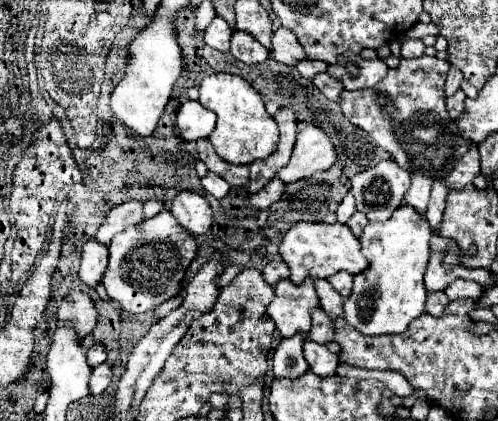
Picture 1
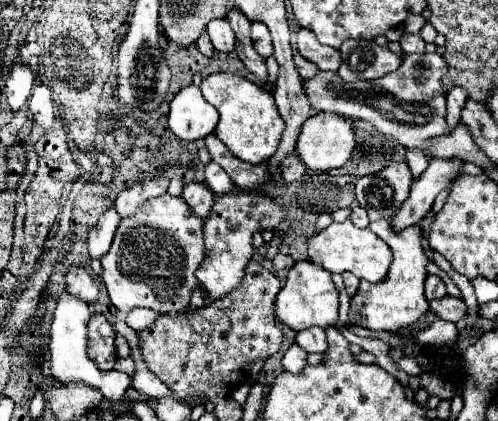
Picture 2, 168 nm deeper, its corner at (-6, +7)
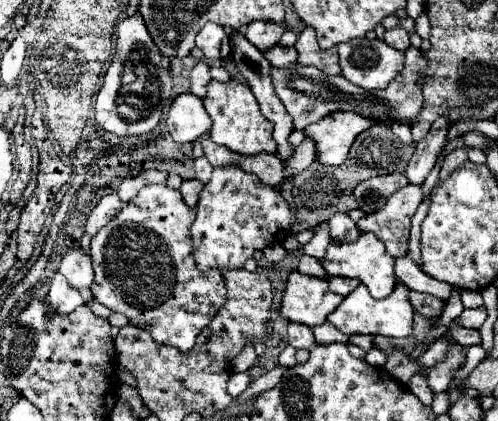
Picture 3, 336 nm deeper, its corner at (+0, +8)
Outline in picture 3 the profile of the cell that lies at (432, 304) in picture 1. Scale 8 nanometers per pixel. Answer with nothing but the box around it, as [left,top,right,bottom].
[447,320,481,346]

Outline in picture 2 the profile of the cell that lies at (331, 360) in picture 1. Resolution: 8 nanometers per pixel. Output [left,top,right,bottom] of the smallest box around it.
[295,327,327,353]

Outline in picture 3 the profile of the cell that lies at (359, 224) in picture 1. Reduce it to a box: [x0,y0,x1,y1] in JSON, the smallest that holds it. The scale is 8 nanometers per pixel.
[329,212,359,240]

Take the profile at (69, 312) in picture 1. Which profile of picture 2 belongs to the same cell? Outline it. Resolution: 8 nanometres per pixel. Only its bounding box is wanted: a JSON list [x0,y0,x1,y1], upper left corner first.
[67,267,97,303]

